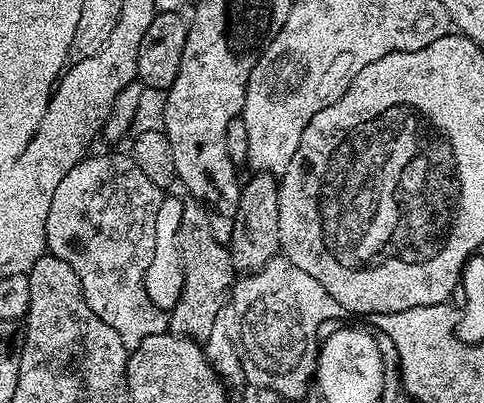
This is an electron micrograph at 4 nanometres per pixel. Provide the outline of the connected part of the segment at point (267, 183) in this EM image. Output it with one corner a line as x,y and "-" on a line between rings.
255,173
252,179
239,188
237,217
233,221
233,233
229,250
236,272
260,271
269,260
280,254
279,246
279,179
266,173

